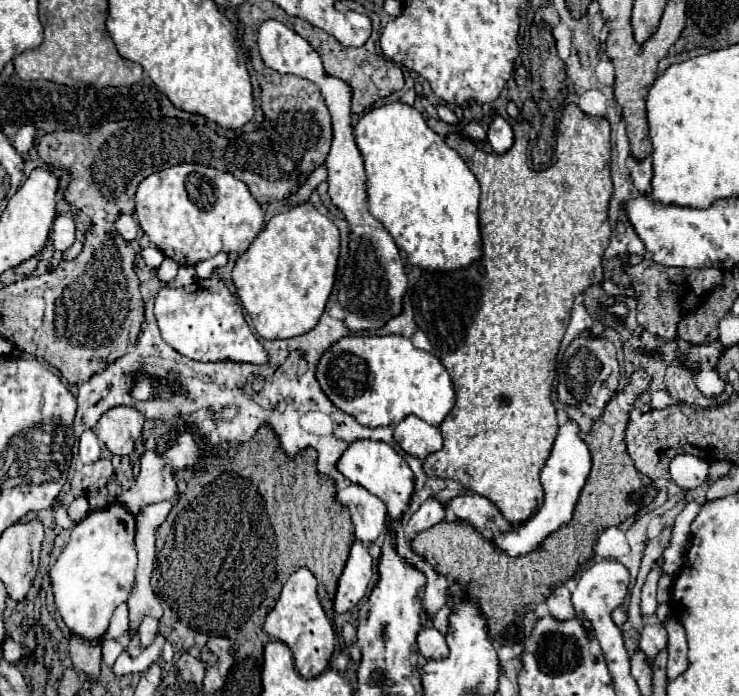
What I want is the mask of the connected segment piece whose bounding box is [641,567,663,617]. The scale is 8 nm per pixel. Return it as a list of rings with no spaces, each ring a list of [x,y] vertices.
[[[655,567],[649,571],[647,579],[645,579],[645,585],[643,585],[643,593],[641,593],[641,613],[643,617],[645,615],[653,615],[655,609],[657,609],[657,599],[655,599],[655,591],[657,591],[657,581],[659,577],[663,575],[661,567]]]

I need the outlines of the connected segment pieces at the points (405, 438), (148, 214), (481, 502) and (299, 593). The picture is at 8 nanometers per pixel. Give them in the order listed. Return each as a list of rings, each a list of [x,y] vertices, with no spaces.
[[[409,415],[395,425],[397,445],[413,457],[425,459],[443,447],[443,437],[435,425],[425,423],[417,415]]]
[[[183,163],[151,173],[135,193],[135,215],[151,243],[177,265],[197,265],[217,253],[243,253],[265,225],[265,213],[247,185],[231,173]]]
[[[465,493],[461,497],[451,499],[449,507],[455,511],[455,515],[461,521],[471,523],[479,531],[489,531],[491,535],[499,535],[513,529],[513,525],[507,523],[505,517],[499,513],[497,505],[487,497]]]
[[[301,567],[295,573],[291,573],[291,577],[287,579],[287,583],[281,589],[279,601],[275,603],[275,607],[267,615],[263,629],[271,637],[283,641],[291,649],[293,659],[295,659],[295,667],[303,677],[311,679],[311,677],[321,675],[327,669],[329,657],[335,647],[335,631],[333,631],[323,607],[319,603],[317,579],[307,567]]]

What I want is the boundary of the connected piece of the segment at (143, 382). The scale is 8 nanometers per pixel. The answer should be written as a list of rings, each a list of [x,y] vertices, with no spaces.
[[[137,375],[137,385],[133,389],[133,397],[137,397],[137,399],[149,399],[153,387],[155,387],[155,381],[151,377]]]

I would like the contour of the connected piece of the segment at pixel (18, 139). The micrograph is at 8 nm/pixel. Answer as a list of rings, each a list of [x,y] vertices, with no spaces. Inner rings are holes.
[[[25,123],[17,135],[13,137],[13,147],[19,151],[19,153],[27,153],[33,145],[35,145],[35,137],[37,137],[37,127],[33,123]]]

